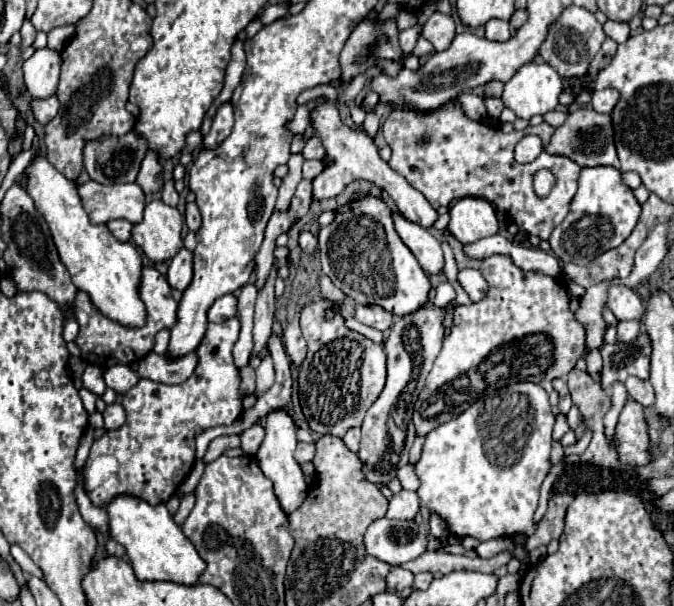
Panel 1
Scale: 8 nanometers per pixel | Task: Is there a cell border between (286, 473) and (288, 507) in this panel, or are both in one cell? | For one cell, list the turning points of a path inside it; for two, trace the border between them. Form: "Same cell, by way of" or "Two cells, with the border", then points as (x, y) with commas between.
Same cell, by way of (287, 490)

